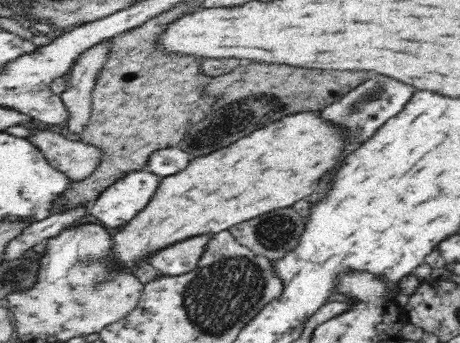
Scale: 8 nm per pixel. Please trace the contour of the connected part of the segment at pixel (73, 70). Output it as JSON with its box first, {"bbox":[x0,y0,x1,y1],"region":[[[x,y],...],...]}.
{"bbox":[61,38,113,134],"region":[[[113,38],[94,44],[79,54],[68,71],[67,89],[62,92],[61,99],[68,109],[66,130],[70,134],[80,134],[88,124],[92,112],[92,91],[99,72],[107,63],[112,45]]]}

